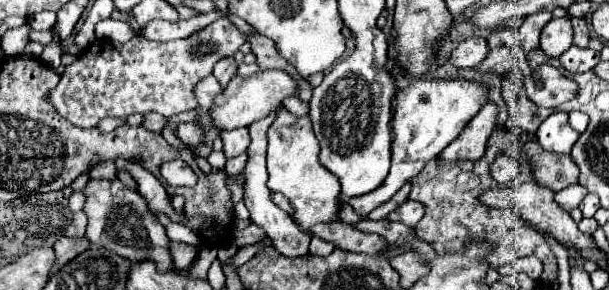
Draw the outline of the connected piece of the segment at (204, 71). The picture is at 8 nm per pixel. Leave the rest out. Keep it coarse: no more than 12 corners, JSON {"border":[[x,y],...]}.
{"border":[[245,36],[99,38],[51,102],[79,128],[197,108],[195,86]]}

